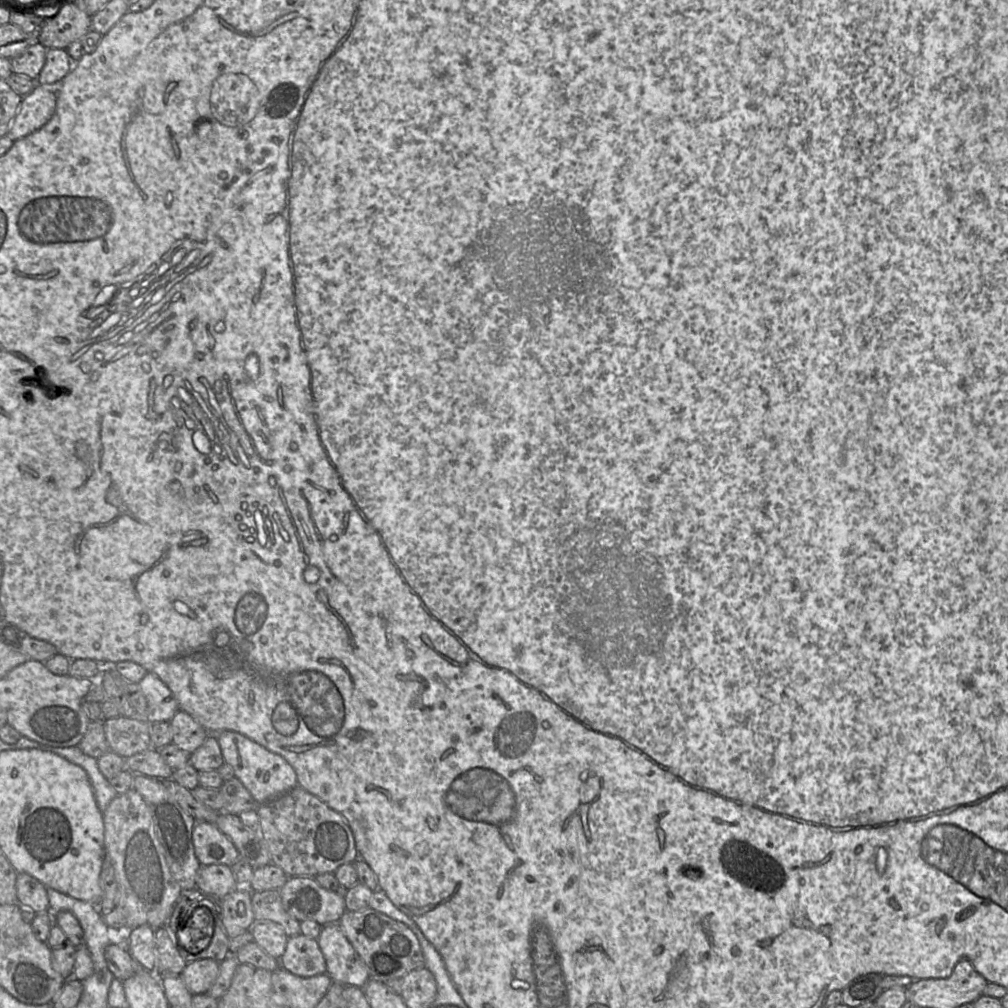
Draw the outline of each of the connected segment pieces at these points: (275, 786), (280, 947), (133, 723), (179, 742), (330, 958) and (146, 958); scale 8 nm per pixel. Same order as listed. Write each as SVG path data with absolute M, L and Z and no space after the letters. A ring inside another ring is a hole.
M222 731L215 735L225 763L233 768L235 777L241 781L258 805L271 801L298 785L295 770L280 755L235 731Z
M256 921L250 929L254 942L267 954L279 960L285 952L288 935L273 921Z
M119 715L103 721L110 751L123 758L151 749L150 723L139 717Z
M180 709L169 722L172 729L172 743L188 753L192 754L209 736L205 728Z
M337 923L323 926L317 941L326 961L326 974L333 982L365 987L370 979L368 967Z
M142 925L131 931L124 945L131 957L150 972L154 972L156 968L154 938L155 929Z

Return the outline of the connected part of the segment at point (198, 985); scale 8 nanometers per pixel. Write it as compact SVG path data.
M202 959L187 963L179 975L192 995L207 993L213 986L218 973L219 964L213 959Z

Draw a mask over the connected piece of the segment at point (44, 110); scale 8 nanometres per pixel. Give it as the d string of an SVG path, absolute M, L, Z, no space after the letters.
M42 84L22 97L19 109L6 134L13 141L22 138L46 124L56 109L57 93Z

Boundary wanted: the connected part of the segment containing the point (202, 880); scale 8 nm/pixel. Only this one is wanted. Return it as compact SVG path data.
M201 865L196 875L196 888L207 895L223 898L241 887L230 866Z

